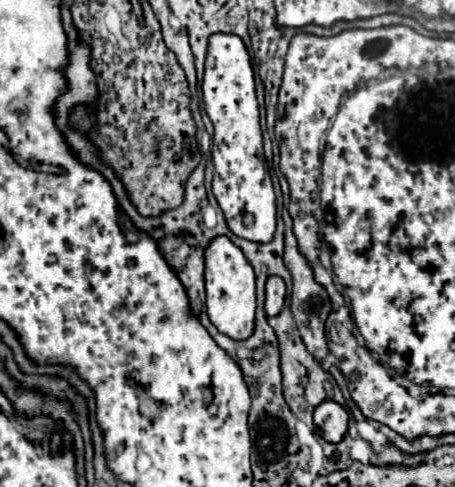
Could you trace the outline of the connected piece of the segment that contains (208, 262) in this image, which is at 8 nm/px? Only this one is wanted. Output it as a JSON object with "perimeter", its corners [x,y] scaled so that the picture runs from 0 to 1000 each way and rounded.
{"perimeter":[[[499,485],[468,489],[451,509],[451,595],[455,641],[473,674],[512,698],[538,698],[560,669],[560,563],[530,517]]]}

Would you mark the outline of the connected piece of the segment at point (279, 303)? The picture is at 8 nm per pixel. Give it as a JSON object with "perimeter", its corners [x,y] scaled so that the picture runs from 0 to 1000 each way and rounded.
{"perimeter":[[[591,567],[582,587],[582,641],[587,649],[609,649],[626,620],[626,579],[613,567]]]}

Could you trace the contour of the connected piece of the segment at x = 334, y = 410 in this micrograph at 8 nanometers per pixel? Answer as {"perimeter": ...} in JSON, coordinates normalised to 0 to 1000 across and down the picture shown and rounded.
{"perimeter":[[[714,821],[710,830],[701,830],[701,838],[692,838],[688,862],[692,862],[697,887],[719,908],[732,908],[732,912],[749,908],[758,887],[765,885],[765,848],[754,842],[754,834],[736,830],[732,821]]]}

